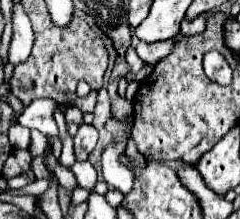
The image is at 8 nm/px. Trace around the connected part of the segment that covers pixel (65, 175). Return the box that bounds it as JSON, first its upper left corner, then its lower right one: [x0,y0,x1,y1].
[46,148,78,190]

